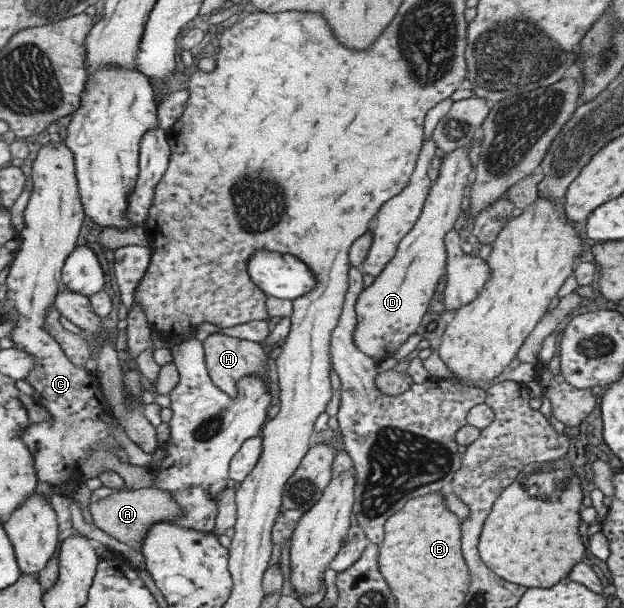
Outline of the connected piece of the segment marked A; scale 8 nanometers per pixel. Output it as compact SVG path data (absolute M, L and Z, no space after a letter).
M142 488L123 492L114 492L89 505L94 526L116 538L128 547L141 552L144 532L156 522L178 518L183 513L181 505L169 491L158 488Z

